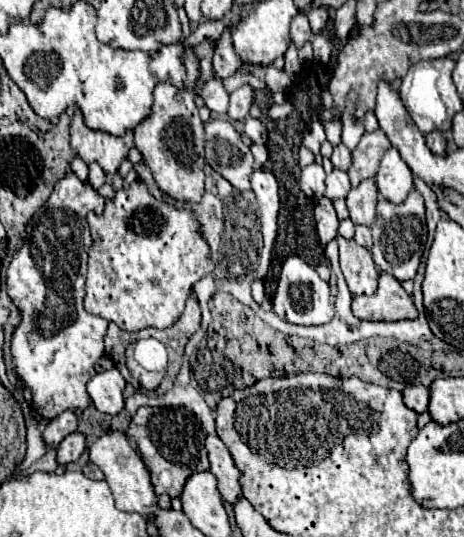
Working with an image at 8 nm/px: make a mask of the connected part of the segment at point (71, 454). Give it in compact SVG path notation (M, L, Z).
M72 432L72 434L68 434L68 436L60 442L60 446L56 448L56 462L58 462L58 464L76 462L76 460L82 456L84 448L86 448L86 438L84 438L84 434Z

